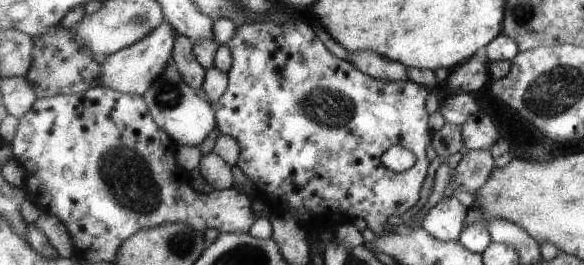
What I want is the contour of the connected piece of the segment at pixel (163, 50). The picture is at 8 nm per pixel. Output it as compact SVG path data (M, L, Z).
M166 18L143 41L104 58L103 76L101 77L102 86L110 87L126 94L145 95L148 93L153 88L157 78L161 77L162 73L169 68L173 60L178 35L177 28Z

